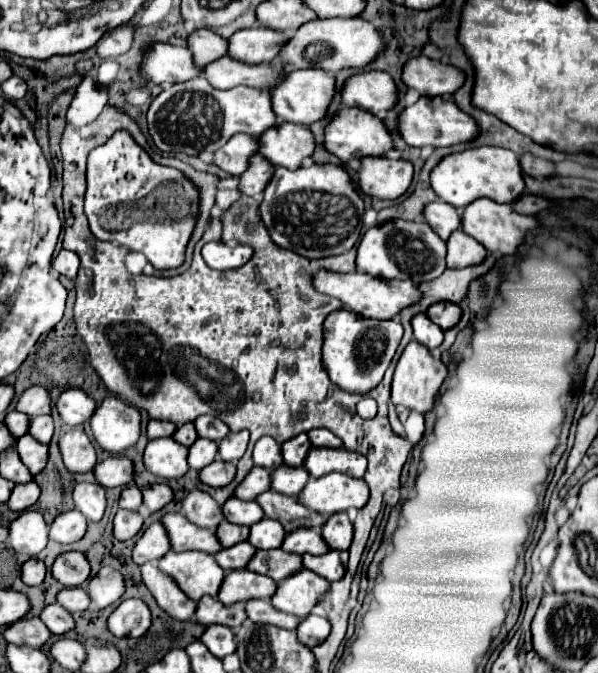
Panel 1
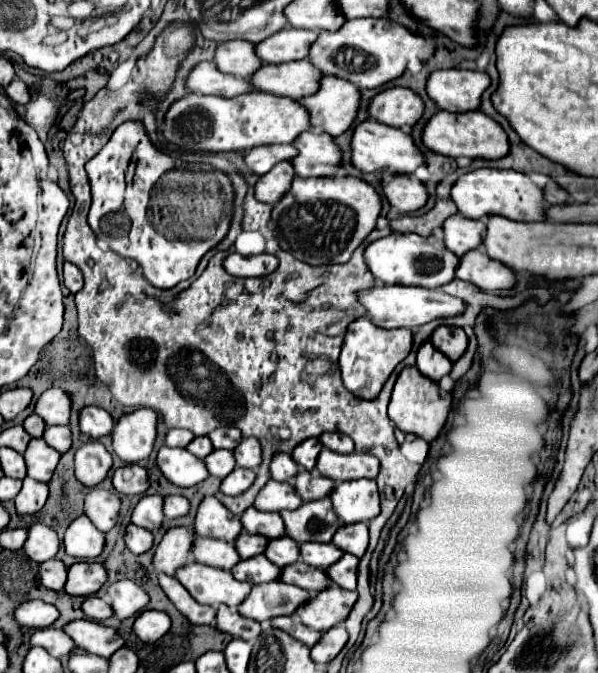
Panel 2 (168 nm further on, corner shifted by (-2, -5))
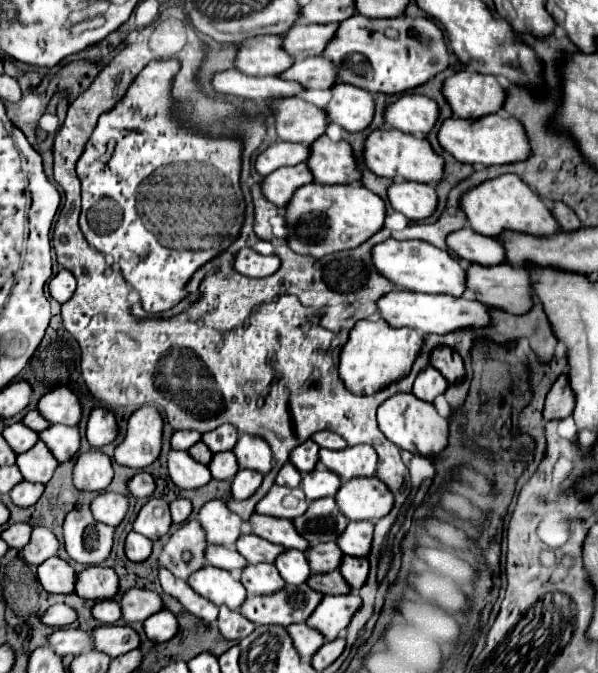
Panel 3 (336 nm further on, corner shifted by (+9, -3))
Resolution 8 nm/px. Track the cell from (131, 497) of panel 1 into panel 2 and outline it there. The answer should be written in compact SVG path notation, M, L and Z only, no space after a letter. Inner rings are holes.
M145 495L141 497L141 501L137 503L131 521L137 527L155 531L161 527L165 515L163 515L163 497L161 495Z

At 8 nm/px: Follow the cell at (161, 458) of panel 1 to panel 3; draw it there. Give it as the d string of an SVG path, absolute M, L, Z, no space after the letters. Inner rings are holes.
M168 451L168 475L180 489L198 489L206 485L212 475L206 465L194 461L186 451Z

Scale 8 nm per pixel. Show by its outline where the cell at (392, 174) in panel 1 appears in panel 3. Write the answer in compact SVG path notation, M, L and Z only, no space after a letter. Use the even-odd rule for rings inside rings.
M394 181L388 187L388 201L396 211L404 213L412 221L418 221L432 215L438 197L432 185L418 181Z

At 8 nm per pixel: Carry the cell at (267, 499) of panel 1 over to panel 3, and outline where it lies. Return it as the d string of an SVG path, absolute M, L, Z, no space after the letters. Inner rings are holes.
M322 497L310 503L308 513L292 519L296 531L312 545L336 541L348 525L348 519L338 511L334 497Z

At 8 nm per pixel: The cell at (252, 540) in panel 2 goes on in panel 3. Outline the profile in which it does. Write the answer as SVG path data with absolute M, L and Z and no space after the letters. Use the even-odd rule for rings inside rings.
M240 535L236 549L248 563L272 563L284 551L284 547L274 545L258 535Z

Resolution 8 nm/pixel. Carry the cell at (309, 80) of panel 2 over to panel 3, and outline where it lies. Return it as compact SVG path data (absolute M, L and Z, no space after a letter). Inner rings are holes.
M308 57L302 61L294 61L294 65L280 73L278 77L286 81L296 81L306 91L330 89L330 85L336 79L336 69L332 67L332 63L328 63L326 57Z

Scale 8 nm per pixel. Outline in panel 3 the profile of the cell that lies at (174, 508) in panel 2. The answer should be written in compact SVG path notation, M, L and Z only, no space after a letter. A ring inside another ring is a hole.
M174 499L174 501L170 503L170 513L172 513L172 521L174 521L176 525L184 523L184 521L188 519L190 511L192 511L192 503L190 503L188 499Z

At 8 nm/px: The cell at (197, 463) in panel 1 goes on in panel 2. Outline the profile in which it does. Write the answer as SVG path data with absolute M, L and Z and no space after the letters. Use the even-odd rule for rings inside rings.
M213 451L213 453L207 457L205 465L207 465L207 471L209 471L213 477L221 477L221 479L227 477L227 475L237 467L235 457L233 457L231 451Z

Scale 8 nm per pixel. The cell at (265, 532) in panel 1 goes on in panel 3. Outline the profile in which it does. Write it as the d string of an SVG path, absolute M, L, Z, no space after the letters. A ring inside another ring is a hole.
M286 549L286 553L280 553L280 557L276 557L274 565L280 571L282 579L286 583L292 583L292 585L304 583L312 573L308 563L306 563L304 553L298 549Z

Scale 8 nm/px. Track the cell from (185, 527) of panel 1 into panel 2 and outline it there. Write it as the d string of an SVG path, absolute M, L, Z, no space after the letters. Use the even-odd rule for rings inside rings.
M195 537L191 557L197 563L217 569L227 569L227 571L241 561L233 543L227 543L223 539L201 539L201 537Z

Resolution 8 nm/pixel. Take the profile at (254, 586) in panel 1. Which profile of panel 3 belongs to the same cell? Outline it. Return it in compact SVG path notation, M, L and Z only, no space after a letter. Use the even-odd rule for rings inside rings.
M286 585L280 593L268 593L268 597L246 597L240 605L240 613L254 625L290 625L304 623L316 609L322 595L308 585Z

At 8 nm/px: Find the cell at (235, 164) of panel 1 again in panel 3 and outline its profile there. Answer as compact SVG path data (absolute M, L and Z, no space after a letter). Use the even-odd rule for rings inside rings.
M272 143L264 153L256 159L256 171L260 175L270 175L278 167L298 165L308 159L308 147L300 143Z

